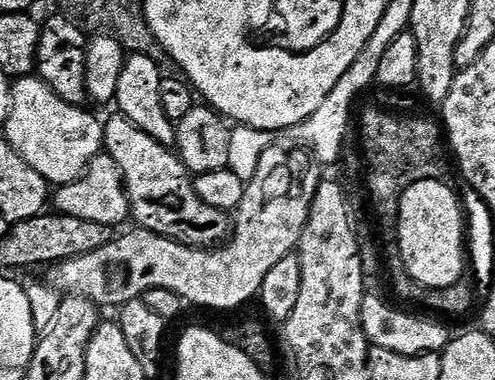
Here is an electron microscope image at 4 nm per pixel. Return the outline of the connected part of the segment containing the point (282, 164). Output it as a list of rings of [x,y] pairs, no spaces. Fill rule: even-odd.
[[[273,145],[266,149],[266,153],[262,153],[258,169],[254,169],[254,177],[245,186],[242,205],[238,205],[234,212],[234,230],[223,245],[211,249],[187,247],[185,243],[167,239],[153,231],[135,229],[126,232],[121,239],[120,236],[113,238],[112,242],[94,253],[86,253],[59,264],[55,268],[55,286],[69,296],[89,299],[101,309],[119,309],[141,298],[150,289],[170,289],[189,304],[197,303],[212,311],[232,311],[251,299],[253,302],[260,294],[262,281],[266,281],[266,273],[270,273],[270,269],[274,269],[282,257],[293,254],[299,248],[316,190],[322,181],[317,160],[307,150],[295,150],[287,151],[284,147]]]

